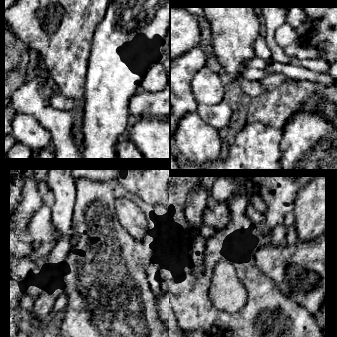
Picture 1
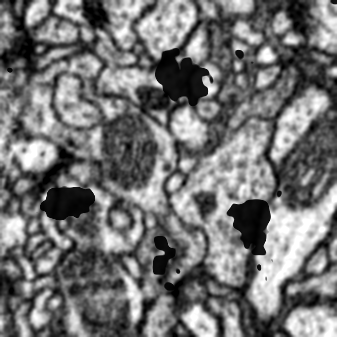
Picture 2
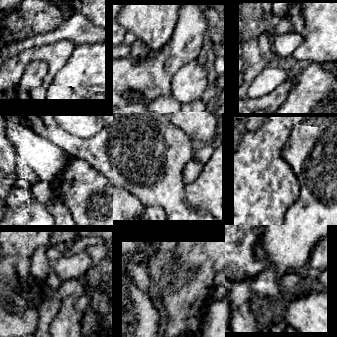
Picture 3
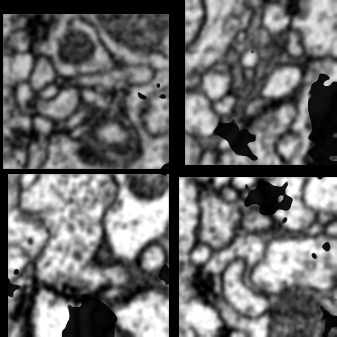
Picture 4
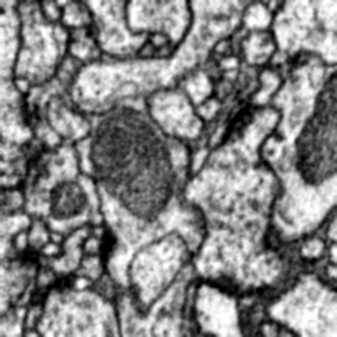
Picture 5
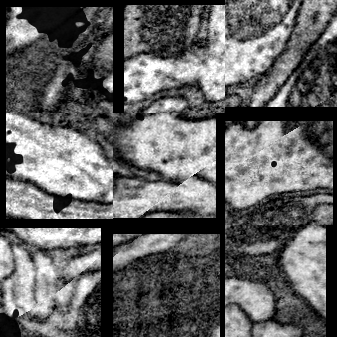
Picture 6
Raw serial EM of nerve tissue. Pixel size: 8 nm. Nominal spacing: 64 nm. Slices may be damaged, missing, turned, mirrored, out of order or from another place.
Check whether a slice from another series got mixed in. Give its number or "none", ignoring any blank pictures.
6

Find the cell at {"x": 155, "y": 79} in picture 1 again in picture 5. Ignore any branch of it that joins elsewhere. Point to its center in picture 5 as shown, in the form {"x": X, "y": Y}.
{"x": 312, "y": 249}

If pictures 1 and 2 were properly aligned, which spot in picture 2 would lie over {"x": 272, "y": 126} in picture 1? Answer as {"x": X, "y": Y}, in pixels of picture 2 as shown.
{"x": 266, "y": 120}

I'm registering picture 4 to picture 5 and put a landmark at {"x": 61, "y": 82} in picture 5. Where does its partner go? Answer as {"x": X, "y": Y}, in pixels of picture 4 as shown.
{"x": 239, "y": 259}

